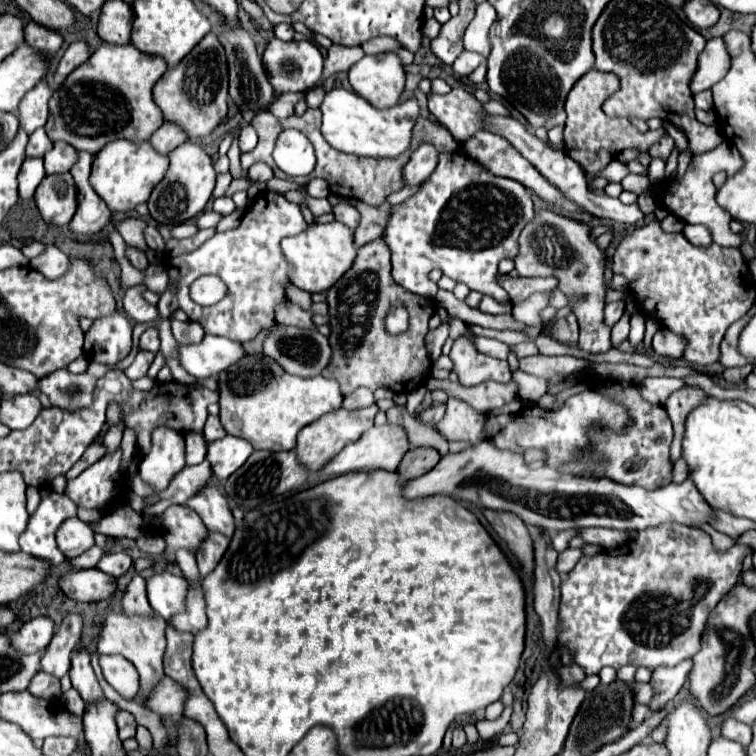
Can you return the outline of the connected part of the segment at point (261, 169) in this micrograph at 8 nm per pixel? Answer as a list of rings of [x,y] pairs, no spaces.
[[[254,164],[250,170],[248,170],[248,176],[256,182],[268,182],[274,174],[272,170],[266,166],[266,164]]]

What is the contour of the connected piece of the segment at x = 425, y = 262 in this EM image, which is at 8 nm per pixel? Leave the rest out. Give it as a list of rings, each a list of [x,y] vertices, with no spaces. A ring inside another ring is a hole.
[[[444,152],[440,154],[434,174],[424,182],[420,192],[392,208],[390,222],[384,230],[384,240],[394,254],[394,280],[420,296],[434,298],[436,286],[428,278],[428,272],[432,268],[440,268],[452,280],[464,282],[470,290],[484,294],[490,284],[496,284],[498,262],[502,258],[514,258],[518,254],[518,234],[532,218],[534,206],[528,188],[512,182],[510,178],[482,172],[476,160],[472,160],[470,156],[464,156],[460,152]]]

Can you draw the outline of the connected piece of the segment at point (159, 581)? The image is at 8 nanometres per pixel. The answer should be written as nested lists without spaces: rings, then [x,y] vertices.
[[[170,572],[154,574],[146,580],[148,600],[156,614],[170,620],[176,612],[184,612],[184,596],[188,594],[188,582]]]

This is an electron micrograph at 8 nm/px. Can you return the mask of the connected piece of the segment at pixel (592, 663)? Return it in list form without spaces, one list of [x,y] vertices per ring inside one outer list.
[[[662,524],[658,528],[648,528],[648,530],[640,530],[636,538],[628,540],[624,546],[616,548],[616,550],[602,550],[594,556],[582,556],[578,560],[578,564],[572,568],[572,572],[566,576],[566,580],[562,582],[562,600],[560,600],[560,636],[558,640],[572,650],[572,656],[574,656],[574,662],[578,666],[582,666],[586,670],[586,674],[598,674],[604,666],[614,666],[614,668],[620,668],[624,664],[634,664],[634,666],[646,666],[646,668],[656,668],[656,666],[662,666],[662,664],[668,664],[668,666],[674,666],[678,664],[680,660],[686,660],[686,658],[692,658],[698,650],[700,650],[700,644],[702,644],[702,634],[704,634],[704,626],[706,626],[706,620],[708,620],[708,614],[714,610],[714,606],[722,600],[722,596],[728,594],[728,590],[734,588],[736,584],[736,578],[742,570],[742,562],[748,554],[752,554],[754,550],[744,546],[744,544],[738,544],[738,546],[732,546],[730,550],[726,552],[716,552],[712,548],[712,540],[710,536],[704,532],[704,530],[696,530],[696,528],[688,528],[688,526],[682,526],[682,524]]]

